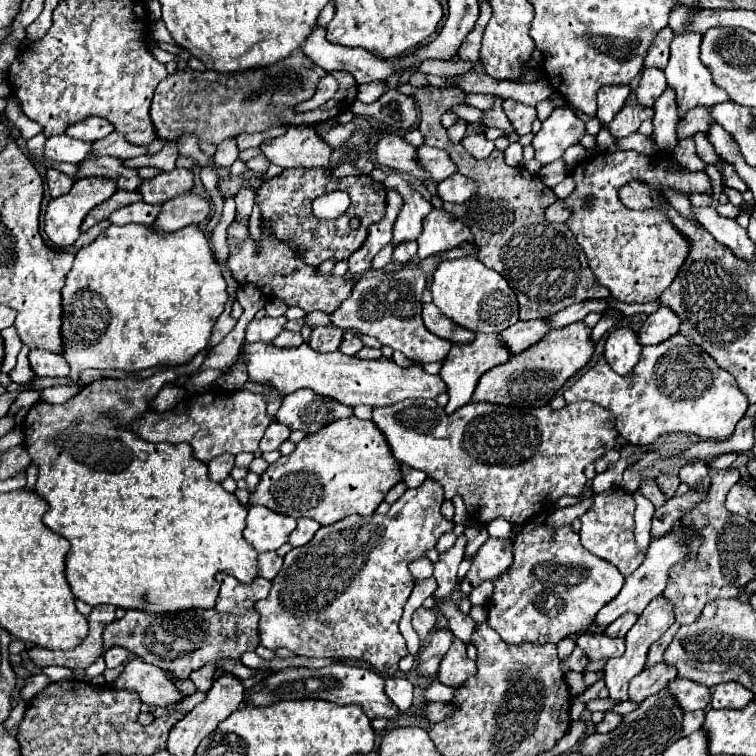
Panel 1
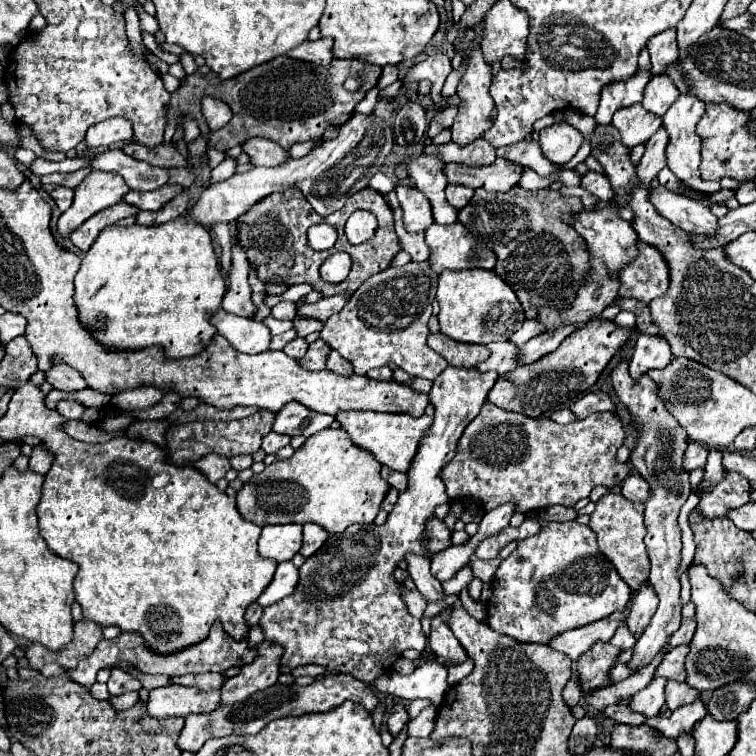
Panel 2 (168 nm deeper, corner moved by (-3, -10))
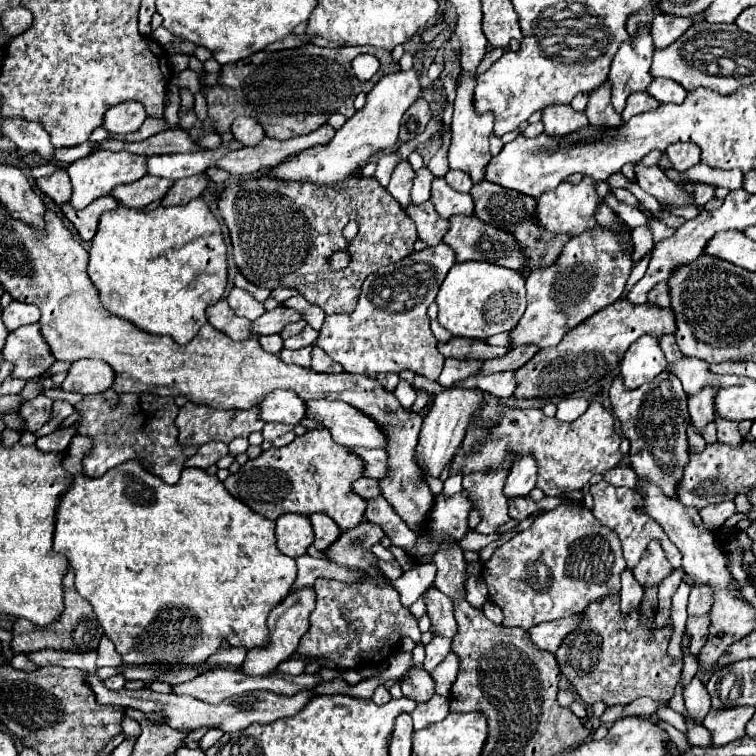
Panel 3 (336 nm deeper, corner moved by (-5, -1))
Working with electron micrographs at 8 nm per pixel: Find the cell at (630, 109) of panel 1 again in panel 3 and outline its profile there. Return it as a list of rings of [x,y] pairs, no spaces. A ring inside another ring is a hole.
[[[631,93],[631,97],[627,99],[627,107],[623,111],[623,121],[629,121],[633,115],[639,115],[657,107],[659,107],[659,101],[649,93]]]

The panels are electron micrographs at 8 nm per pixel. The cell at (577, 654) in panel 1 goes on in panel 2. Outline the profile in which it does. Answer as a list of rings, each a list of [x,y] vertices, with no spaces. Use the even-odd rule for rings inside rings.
[[[597,644],[577,660],[577,678],[583,686],[583,692],[609,684],[609,670],[613,668],[619,652],[621,650],[613,648],[611,644]]]

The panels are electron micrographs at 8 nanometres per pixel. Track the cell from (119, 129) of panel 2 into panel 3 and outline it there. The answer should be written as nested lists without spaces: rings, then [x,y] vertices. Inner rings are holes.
[[[127,101],[127,103],[119,103],[115,107],[111,107],[105,113],[105,123],[103,127],[109,133],[119,133],[119,135],[127,135],[137,131],[143,121],[147,119],[147,111],[145,105],[139,101]]]

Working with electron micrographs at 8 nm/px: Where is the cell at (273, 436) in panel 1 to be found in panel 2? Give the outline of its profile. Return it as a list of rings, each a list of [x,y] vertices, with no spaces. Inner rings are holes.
[[[269,432],[269,434],[263,438],[261,448],[263,448],[265,454],[275,454],[275,452],[281,450],[283,446],[287,446],[289,442],[291,442],[289,436],[285,436],[285,434],[277,434],[277,432]]]

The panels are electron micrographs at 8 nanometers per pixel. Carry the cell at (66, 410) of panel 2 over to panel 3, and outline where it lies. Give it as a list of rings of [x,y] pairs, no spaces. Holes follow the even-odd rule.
[[[56,400],[53,403],[52,420],[46,423],[40,430],[35,431],[35,436],[37,438],[42,437],[56,431],[60,424],[72,413],[74,412],[74,407],[64,400]]]

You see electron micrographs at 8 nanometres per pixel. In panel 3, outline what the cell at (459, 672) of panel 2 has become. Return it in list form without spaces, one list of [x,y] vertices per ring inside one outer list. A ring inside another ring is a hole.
[[[449,653],[431,673],[433,681],[435,681],[435,693],[437,695],[449,695],[451,685],[457,679],[457,671],[459,671],[459,659],[455,653]]]

